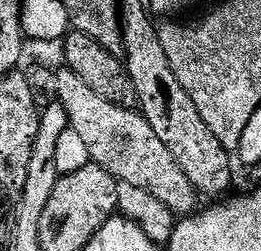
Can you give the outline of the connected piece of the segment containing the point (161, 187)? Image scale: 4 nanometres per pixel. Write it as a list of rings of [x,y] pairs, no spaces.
[[[68,69],[58,70],[56,102],[67,109],[69,130],[79,133],[80,139],[87,144],[90,160],[107,173],[111,173],[118,183],[135,185],[147,189],[151,197],[163,201],[174,216],[188,217],[198,210],[199,196],[194,191],[187,173],[179,169],[179,161],[171,157],[171,149],[159,141],[155,129],[147,125],[144,115],[132,106],[121,106],[99,97],[94,89],[86,84],[79,75]]]

